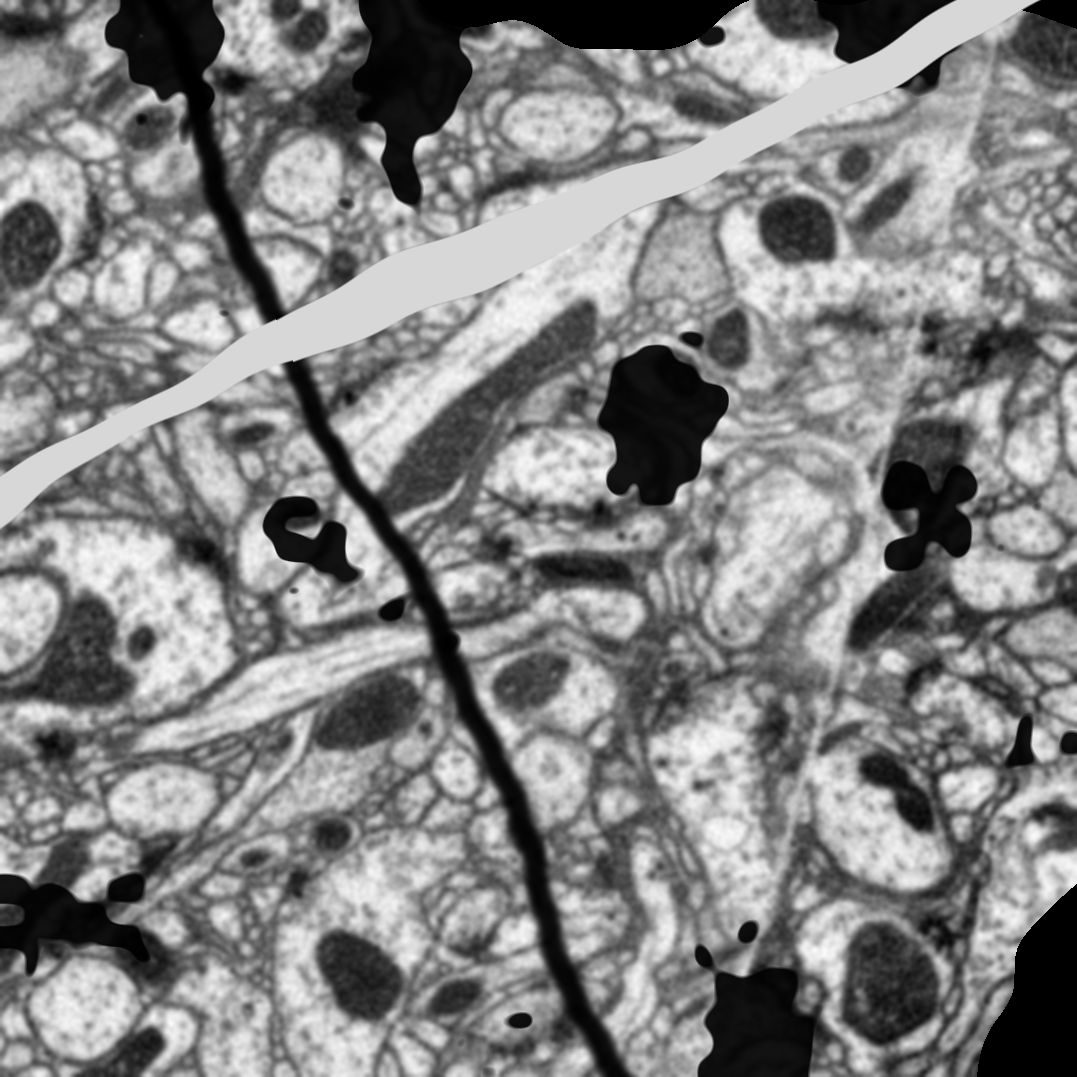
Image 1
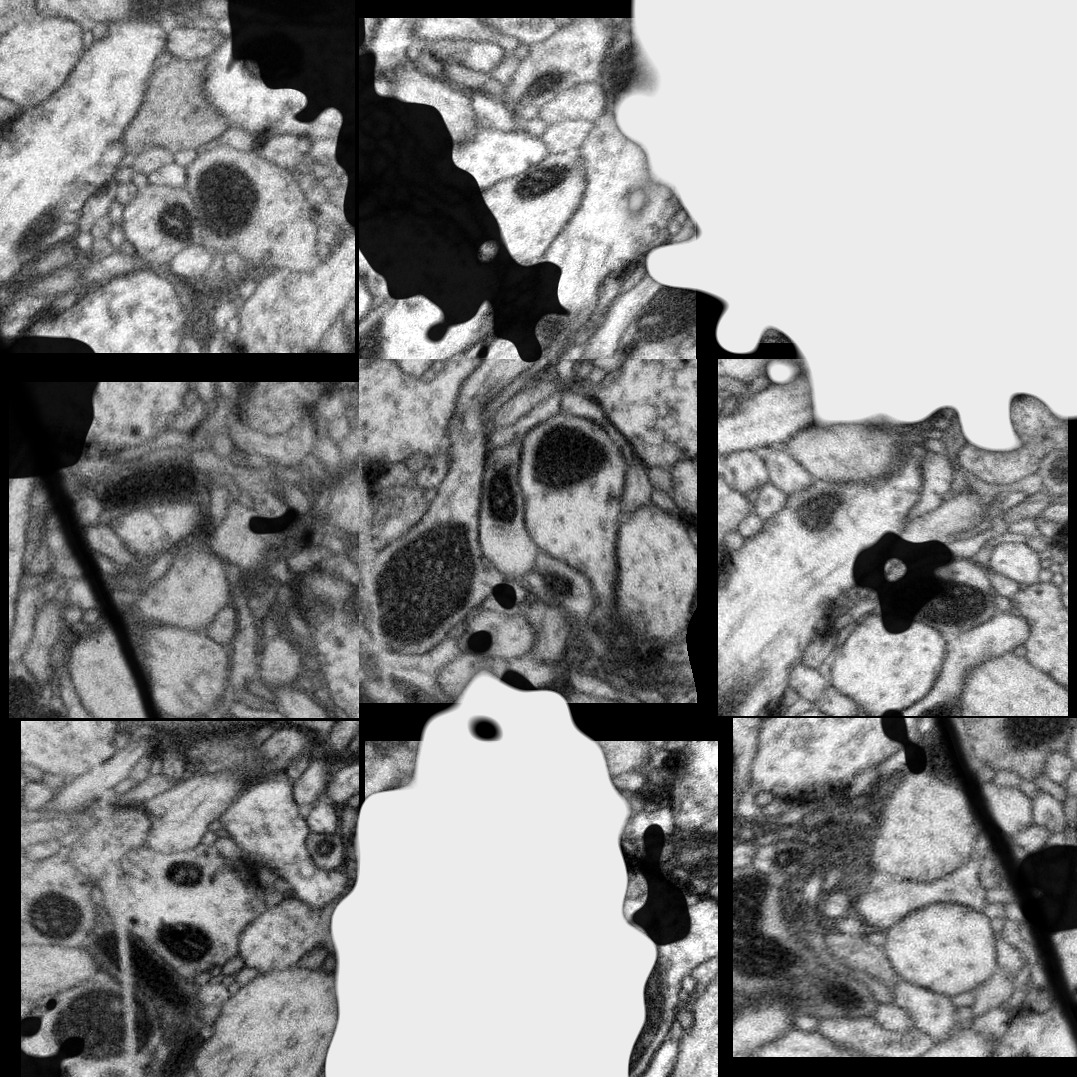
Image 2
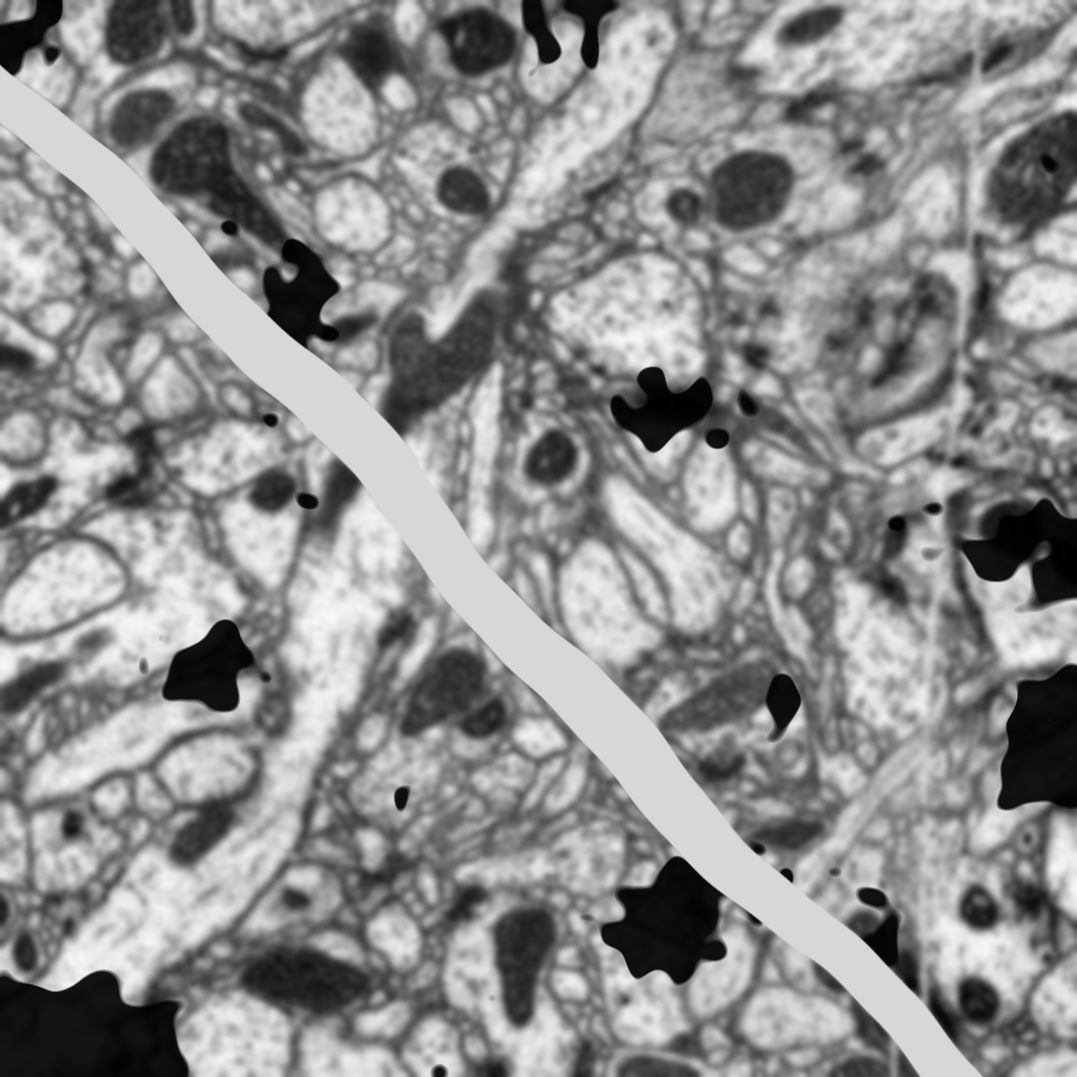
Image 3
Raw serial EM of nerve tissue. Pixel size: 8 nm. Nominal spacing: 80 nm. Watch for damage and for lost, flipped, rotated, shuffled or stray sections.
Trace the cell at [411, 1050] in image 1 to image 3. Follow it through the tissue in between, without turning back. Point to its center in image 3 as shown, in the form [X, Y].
[568, 985]

